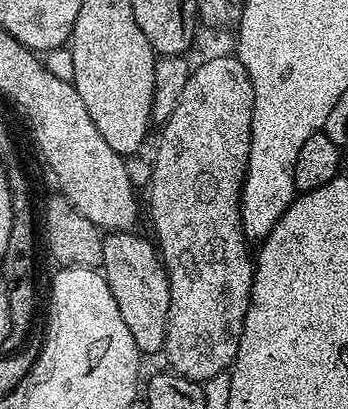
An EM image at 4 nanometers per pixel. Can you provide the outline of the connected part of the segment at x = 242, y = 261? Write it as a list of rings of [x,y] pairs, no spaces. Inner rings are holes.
[[[236,55],[229,57],[213,57],[201,66],[194,68],[187,79],[187,87],[179,95],[179,103],[175,111],[171,111],[169,120],[164,122],[161,142],[157,145],[157,158],[153,161],[153,178],[149,181],[149,217],[153,220],[155,244],[160,252],[161,260],[165,262],[165,271],[169,275],[169,318],[165,332],[165,348],[163,357],[169,360],[168,368],[174,373],[181,373],[193,381],[207,382],[213,376],[219,376],[232,366],[239,351],[239,339],[243,331],[243,323],[249,306],[249,296],[253,286],[254,258],[251,256],[250,242],[245,239],[241,226],[241,185],[245,182],[247,159],[251,147],[251,119],[253,118],[253,88],[251,79]]]

